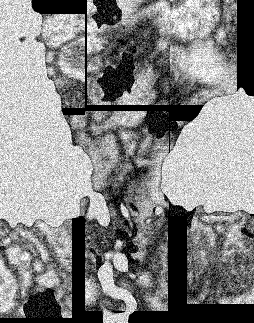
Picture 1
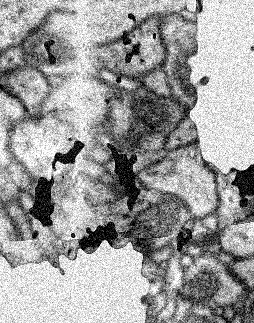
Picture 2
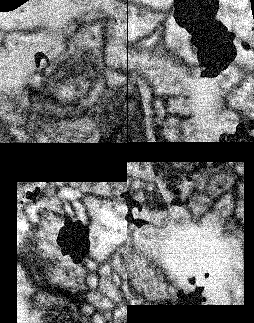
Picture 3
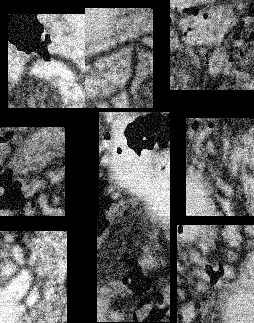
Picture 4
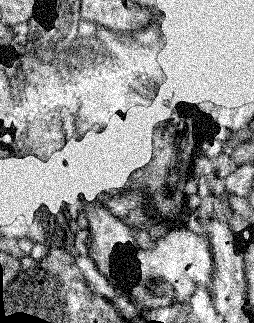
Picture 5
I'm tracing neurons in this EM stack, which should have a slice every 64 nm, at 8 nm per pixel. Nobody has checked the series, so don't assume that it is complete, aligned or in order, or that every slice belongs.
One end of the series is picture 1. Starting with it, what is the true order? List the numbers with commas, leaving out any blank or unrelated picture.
1, 4, 2, 3, 5

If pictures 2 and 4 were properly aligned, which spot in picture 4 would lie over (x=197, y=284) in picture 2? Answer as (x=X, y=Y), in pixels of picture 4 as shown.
(x=211, y=315)

